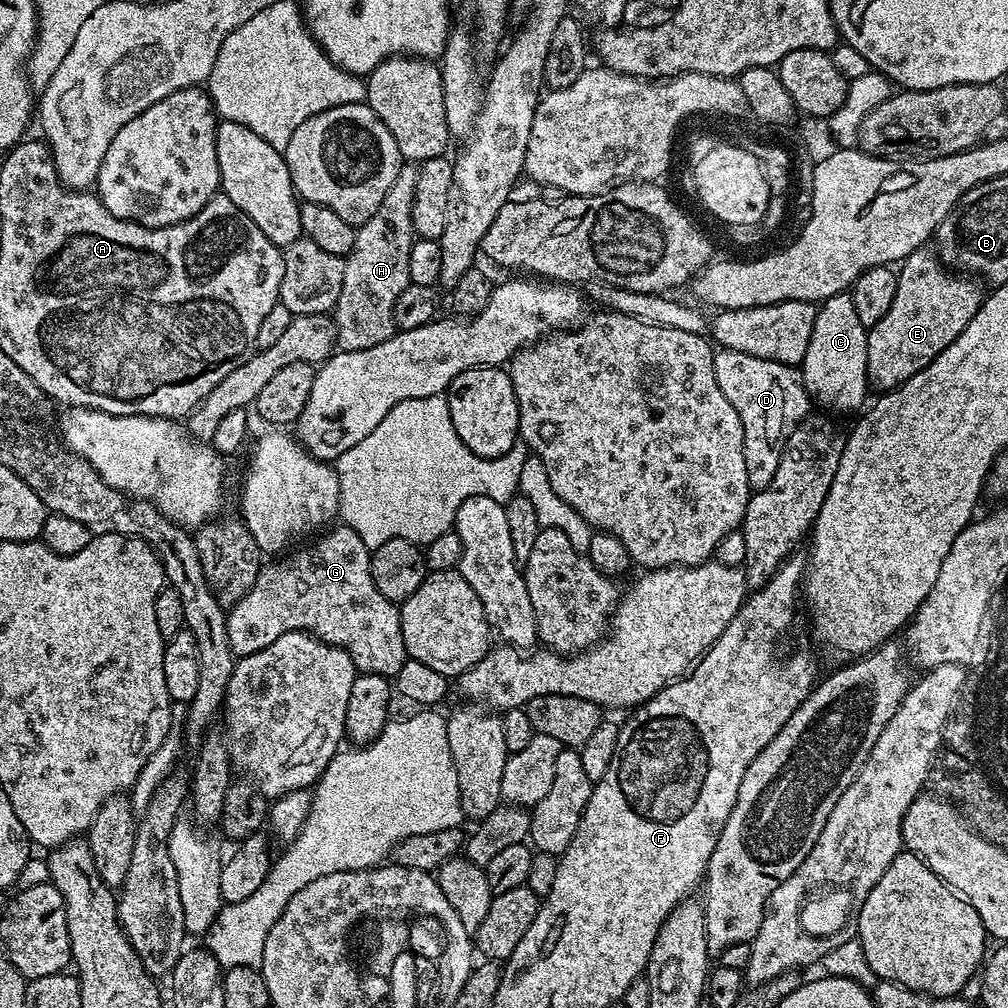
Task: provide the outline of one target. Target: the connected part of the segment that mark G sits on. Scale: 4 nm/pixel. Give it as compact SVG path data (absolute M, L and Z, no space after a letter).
M343 526L329 527L316 539L311 541L313 544L309 548L297 547L273 559L276 560L273 564L265 563L251 590L237 604L227 609L228 637L233 656L239 658L254 654L282 638L282 634L287 632L309 632L311 636L317 636L329 646L338 646L346 650L346 654L350 654L354 662L357 673L365 672L394 678L410 657L406 650L406 642L402 642L399 607L386 599L378 590L378 586L374 586L374 578L370 574L370 549L366 542L362 542L362 538L358 538L354 530Z

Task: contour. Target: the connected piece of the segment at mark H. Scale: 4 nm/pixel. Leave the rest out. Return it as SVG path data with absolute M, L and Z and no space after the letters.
M401 163L394 186L386 190L382 206L370 214L365 224L356 228L354 246L348 251L342 274L342 294L330 315L336 325L336 348L342 352L366 350L386 342L397 331L394 322L394 302L410 283L410 246L417 239L412 229L414 190L418 182L415 163Z

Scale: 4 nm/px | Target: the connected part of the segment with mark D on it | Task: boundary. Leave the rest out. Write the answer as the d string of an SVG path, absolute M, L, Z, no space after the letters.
M720 348L713 355L714 378L718 378L718 386L722 394L726 394L730 406L738 410L738 418L742 418L742 434L744 435L744 453L746 454L746 478L749 489L757 490L766 487L778 470L783 448L794 430L809 415L810 399L804 383L795 367L779 364L766 358L754 358L750 354L742 354L738 350Z

